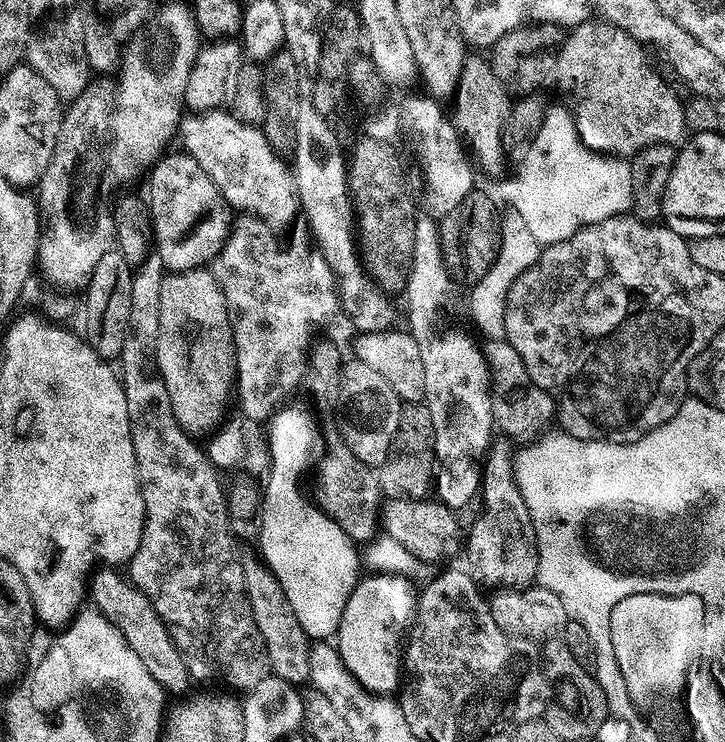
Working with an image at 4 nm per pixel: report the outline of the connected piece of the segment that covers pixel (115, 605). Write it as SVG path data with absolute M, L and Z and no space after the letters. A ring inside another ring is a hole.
M106 566L95 573L96 581L94 581L94 576L90 584L90 600L93 600L96 603L93 605L115 623L126 638L128 645L134 650L134 654L142 658L146 670L150 670L153 678L169 693L172 693L179 688L180 684L189 683L190 677L186 662L174 646L168 627L162 622L162 618L158 618L146 594L142 594L135 584L129 582L123 575L120 577L116 572L119 571Z

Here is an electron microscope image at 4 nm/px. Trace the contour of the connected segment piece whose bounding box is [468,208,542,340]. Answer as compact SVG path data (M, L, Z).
M510 208L500 221L500 244L499 254L491 264L490 270L486 272L482 279L471 287L470 316L477 328L488 340L502 340L505 336L505 308L510 286L513 285L521 273L525 272L537 261L542 251L542 246L534 234L531 233L520 211Z

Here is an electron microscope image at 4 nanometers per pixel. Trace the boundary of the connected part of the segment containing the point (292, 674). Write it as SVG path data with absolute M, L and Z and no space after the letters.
M245 559L243 566L254 622L258 622L258 630L264 639L271 675L281 676L282 679L289 680L291 684L297 686L303 685L308 680L310 670L308 661L310 637L302 630L298 622L298 614L294 614L294 606L290 606L282 586L275 576L270 574L270 569L264 560Z

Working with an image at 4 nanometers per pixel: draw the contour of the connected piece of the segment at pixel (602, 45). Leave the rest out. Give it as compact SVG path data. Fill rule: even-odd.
M589 22L586 24L577 24L565 35L564 43L560 45L560 53L556 56L555 79L560 79L560 84L566 91L572 95L572 100L576 103L574 115L576 117L577 128L580 131L580 140L593 151L599 151L606 154L615 154L620 158L628 158L640 151L647 144L670 144L679 145L685 139L686 129L684 126L684 106L681 97L676 97L676 92L652 69L652 64L648 61L645 45L635 40L630 34L626 34L621 28L616 28L613 24L603 22Z

